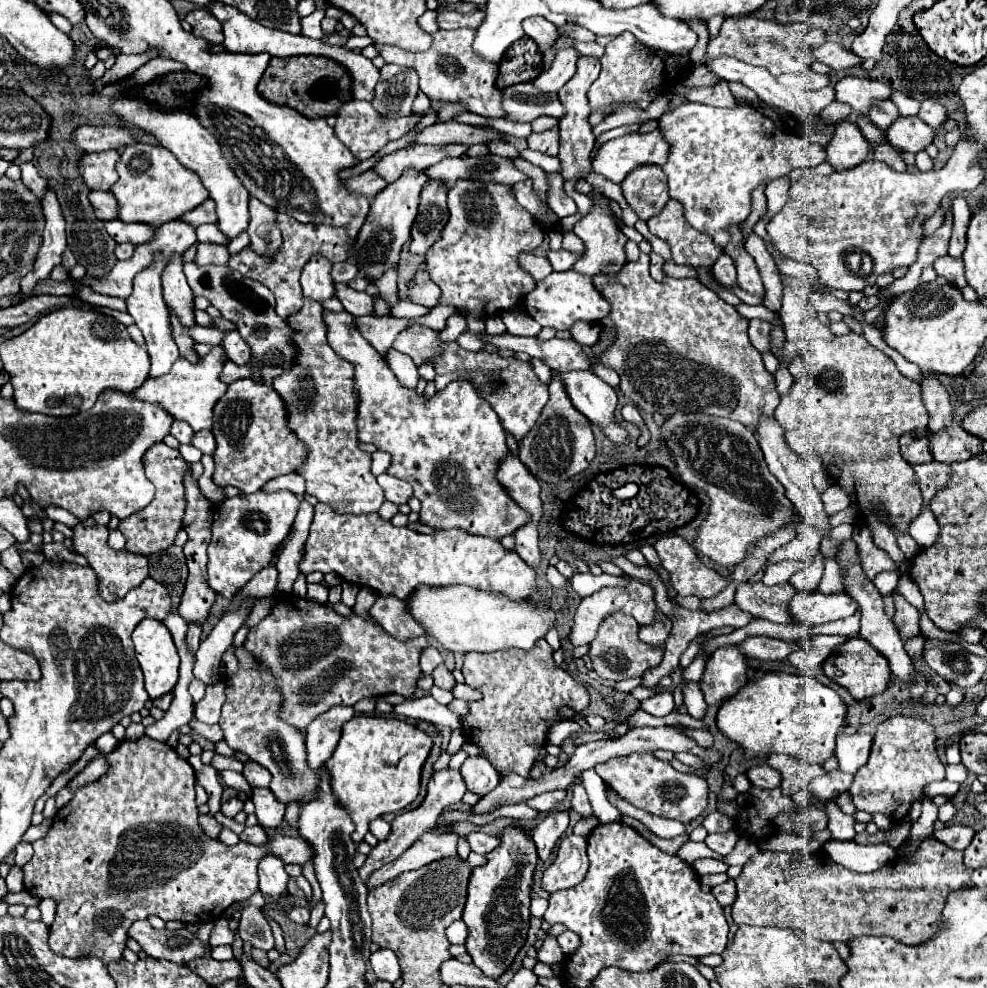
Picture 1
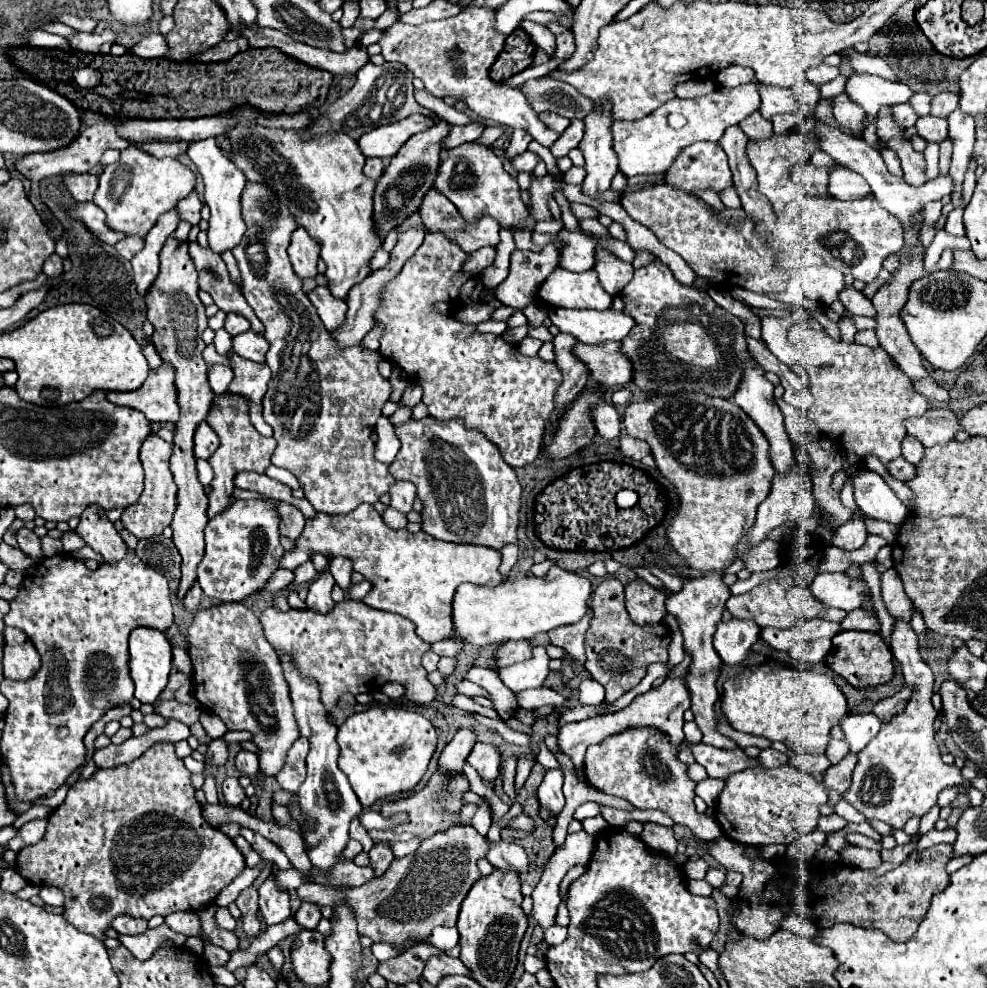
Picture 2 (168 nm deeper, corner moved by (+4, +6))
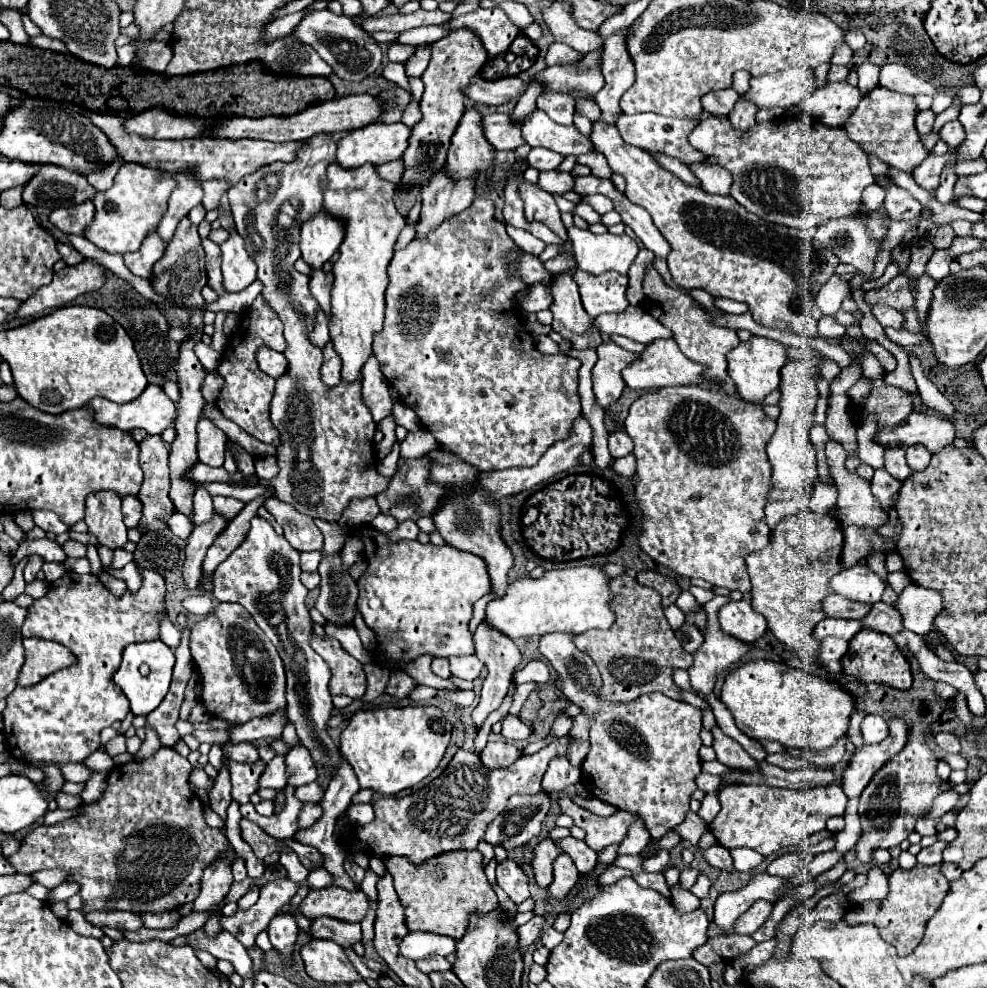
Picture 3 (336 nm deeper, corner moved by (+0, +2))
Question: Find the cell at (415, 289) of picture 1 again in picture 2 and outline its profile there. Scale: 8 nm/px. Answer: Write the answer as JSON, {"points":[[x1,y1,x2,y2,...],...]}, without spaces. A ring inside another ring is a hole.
{"points":[[426,233,424,243,416,253,406,261,404,269,396,279,388,283,382,293,382,307,376,311,376,321,384,323,384,335,380,339,380,353,386,361,404,369,410,381,416,381,424,387,422,401,428,405,428,415,436,419,452,419,462,417,468,427,480,429,492,443,496,443,502,451,502,457,512,467,524,467,532,463,542,445,542,435,546,429,546,421,554,411,554,393,556,385,560,385,562,377,556,371,554,363,546,363,540,357,520,355,516,345,504,343,498,335,476,333,474,325,464,325,452,319,452,313,458,309,458,291,460,285,468,277,460,277,460,265,466,253,452,241,448,241,442,233],[436,301,452,303,452,311,448,315,440,315,432,311]]}

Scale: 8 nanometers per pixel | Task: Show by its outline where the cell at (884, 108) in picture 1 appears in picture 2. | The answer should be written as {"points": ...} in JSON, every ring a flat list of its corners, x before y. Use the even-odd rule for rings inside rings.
{"points":[[892,105,890,111,892,111,892,119,894,119,896,125,900,125,900,127,914,127,918,115,914,113,914,109,910,105]]}

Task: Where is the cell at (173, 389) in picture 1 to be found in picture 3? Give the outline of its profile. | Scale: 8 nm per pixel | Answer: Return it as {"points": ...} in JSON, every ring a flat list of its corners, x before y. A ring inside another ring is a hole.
{"points":[[148,385,144,389,144,393,130,401,130,403,124,403,124,405,118,405,118,403,112,403,108,399,92,399,86,403,88,409,92,409,92,417,98,425,106,425,106,427,116,427,120,431,130,431,130,429,144,429,148,431,148,435,160,435,176,417,176,407,174,403,168,399,168,395,158,387,158,385]]}

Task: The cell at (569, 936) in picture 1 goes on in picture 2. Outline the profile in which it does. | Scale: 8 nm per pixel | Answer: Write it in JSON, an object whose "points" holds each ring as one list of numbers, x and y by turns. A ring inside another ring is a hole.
{"points":[[552,925,550,929,544,931,544,941,550,943,550,945,560,945,560,943,564,943,566,937,568,937,568,929,566,927]]}

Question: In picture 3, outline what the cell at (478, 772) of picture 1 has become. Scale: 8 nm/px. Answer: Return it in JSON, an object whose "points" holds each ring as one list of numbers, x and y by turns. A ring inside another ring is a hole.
{"points":[[494,741,494,743,488,743,484,747,484,751,480,753,480,759,484,761,484,765,490,765,490,769,494,769,494,767,508,767,508,765,512,765,520,755,522,753,512,743]]}

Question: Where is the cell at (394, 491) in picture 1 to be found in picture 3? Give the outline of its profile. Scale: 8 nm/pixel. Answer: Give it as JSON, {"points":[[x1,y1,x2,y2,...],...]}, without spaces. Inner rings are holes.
{"points":[[404,521,400,523,394,531,390,531,390,541,408,541,408,539,416,539,420,533,418,525,414,521]]}

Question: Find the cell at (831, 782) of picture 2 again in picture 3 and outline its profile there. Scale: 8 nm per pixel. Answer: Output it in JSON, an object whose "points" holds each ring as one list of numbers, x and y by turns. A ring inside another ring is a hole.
{"points":[[894,717,888,721,888,725,890,725,890,735,882,743,864,745,850,759,850,763,844,771,844,781,842,781,842,789,850,799,860,797,864,787,876,775,876,771,880,771,886,763,892,761,892,757,896,753,900,753,900,749,904,749,906,741,908,741,906,723,898,717]]}

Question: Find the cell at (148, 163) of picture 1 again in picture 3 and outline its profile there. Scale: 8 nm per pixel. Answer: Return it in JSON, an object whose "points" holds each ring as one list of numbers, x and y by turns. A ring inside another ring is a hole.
{"points":[[124,163,114,177,114,185,106,193,98,193,92,199,96,203,96,215,92,223,84,229,84,237,98,249,112,255,138,251,144,237,160,223,160,217,166,209,166,201,172,189,174,189,174,179,170,175,162,177,158,169]]}

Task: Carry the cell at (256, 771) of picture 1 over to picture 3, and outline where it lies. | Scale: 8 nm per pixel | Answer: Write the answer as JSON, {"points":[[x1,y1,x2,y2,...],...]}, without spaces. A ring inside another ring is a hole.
{"points":[[224,743,222,751,228,759,238,761,238,763,248,763,248,761,258,761,258,749,252,743]]}

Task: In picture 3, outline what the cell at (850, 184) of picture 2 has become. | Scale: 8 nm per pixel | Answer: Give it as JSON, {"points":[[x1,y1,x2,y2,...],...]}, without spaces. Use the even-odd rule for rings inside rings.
{"points":[[872,183,866,191,864,191,864,197,862,197,862,205,872,213,876,211,880,205,884,203,884,189,876,183]]}

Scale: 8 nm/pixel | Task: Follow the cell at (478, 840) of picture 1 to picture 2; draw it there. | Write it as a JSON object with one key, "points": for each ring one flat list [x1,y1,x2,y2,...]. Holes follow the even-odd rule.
{"points":[[486,837,486,843,488,843,488,855,486,855,486,859,488,859,494,867,498,867,498,869,516,869,520,875,528,871,526,851,524,851,520,845,516,845,516,843,506,843,506,841,498,841,498,843,496,843,496,841,490,841,488,837]]}

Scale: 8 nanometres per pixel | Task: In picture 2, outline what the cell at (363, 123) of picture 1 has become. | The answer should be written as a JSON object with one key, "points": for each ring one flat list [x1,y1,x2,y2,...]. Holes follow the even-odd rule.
{"points":[[464,9,464,13,422,25,408,25,396,21,388,29,382,31,378,45,382,47,382,55,386,61,404,63,414,77,424,81,424,87,430,95,438,99,456,97,468,109,472,109,480,119,488,123,498,123,506,127,522,127,544,147,550,147,558,137,546,125,540,123,538,115,532,113,526,97,520,89,512,89,508,85,494,83,488,77,488,71,504,47,504,39,500,33,492,29,492,9]]}

